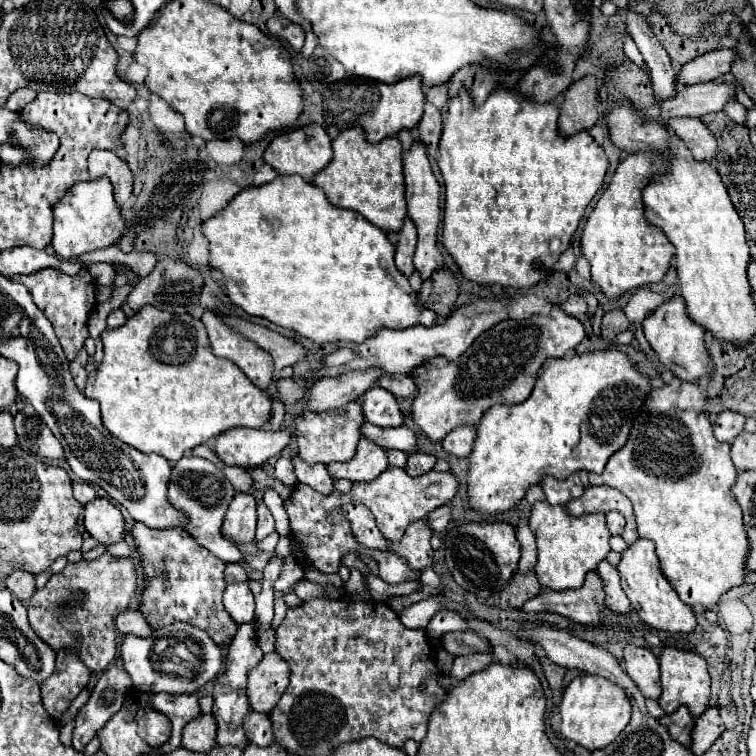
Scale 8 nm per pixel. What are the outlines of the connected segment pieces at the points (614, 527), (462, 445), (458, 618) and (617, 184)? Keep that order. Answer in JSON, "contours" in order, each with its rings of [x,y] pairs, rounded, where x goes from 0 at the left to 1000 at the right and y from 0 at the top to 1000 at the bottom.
{"contours":[[[[803,677],[803,698],[808,706],[821,706],[827,698],[827,685],[819,677]]],[[[610,563],[599,571],[594,571],[583,590],[591,601],[602,603],[602,606],[618,606],[623,593],[626,593],[626,579],[628,579],[628,563]]],[[[586,807],[586,810],[575,812],[573,820],[567,823],[565,839],[573,847],[583,847],[583,841],[589,841],[591,836],[610,836],[610,833],[618,833],[618,831],[620,831],[618,828],[618,820],[607,810]]],[[[858,201],[832,204],[824,214],[819,214],[806,249],[790,265],[784,280],[774,294],[769,312],[769,336],[779,344],[784,373],[792,376],[798,389],[808,397],[837,381],[874,373],[885,357],[893,328],[890,323],[885,323],[882,312],[877,312],[853,291],[848,265],[851,249],[880,228],[882,217],[877,214],[877,209],[866,212],[866,204]]]]}

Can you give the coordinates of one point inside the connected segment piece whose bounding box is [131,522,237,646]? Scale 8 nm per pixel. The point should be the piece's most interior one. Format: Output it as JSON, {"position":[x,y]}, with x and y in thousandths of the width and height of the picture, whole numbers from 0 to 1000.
{"position":[245,770]}

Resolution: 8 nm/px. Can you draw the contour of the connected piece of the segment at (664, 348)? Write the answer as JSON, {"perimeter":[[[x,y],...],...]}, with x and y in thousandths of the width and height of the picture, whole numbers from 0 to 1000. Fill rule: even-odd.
{"perimeter":[[[893,392],[882,399],[877,399],[858,421],[851,426],[851,439],[861,460],[866,463],[872,479],[888,489],[898,503],[903,505],[925,505],[927,500],[943,497],[943,479],[938,471],[938,463],[930,452],[930,434],[911,423],[906,399],[901,392]]]}

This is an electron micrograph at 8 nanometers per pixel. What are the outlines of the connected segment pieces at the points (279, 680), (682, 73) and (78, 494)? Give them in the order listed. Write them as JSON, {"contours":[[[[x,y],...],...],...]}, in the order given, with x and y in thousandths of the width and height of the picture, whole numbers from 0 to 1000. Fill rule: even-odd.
{"contours":[[[[364,862],[351,865],[348,873],[329,889],[327,923],[335,942],[356,944],[382,905],[382,881]]],[[[951,63],[943,69],[935,69],[930,74],[917,77],[898,93],[896,108],[901,111],[927,111],[938,106],[954,106],[964,93],[970,79],[978,74],[970,63]]],[[[97,638],[97,653],[99,653],[99,661],[107,664],[110,669],[118,667],[118,664],[123,664],[128,659],[123,643],[118,643],[112,638]]]]}

